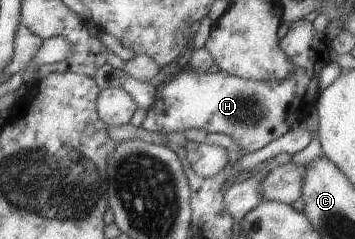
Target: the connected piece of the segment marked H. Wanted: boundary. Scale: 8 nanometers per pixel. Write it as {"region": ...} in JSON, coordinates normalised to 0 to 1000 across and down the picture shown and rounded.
{"region":[[[851,71],[814,100],[811,130],[786,167],[786,188],[794,218],[817,238],[825,276],[825,297],[808,322],[713,339],[611,289],[592,305],[546,297],[527,280],[507,289],[485,335],[465,339],[439,368],[434,427],[414,452],[400,536],[468,565],[530,540],[642,565],[673,611],[682,649],[724,632],[766,586],[789,577],[817,544],[828,510],[856,502],[868,464],[885,452],[893,389],[910,356],[904,285],[924,255],[930,201],[910,142],[893,138],[879,113],[876,71]]]}

